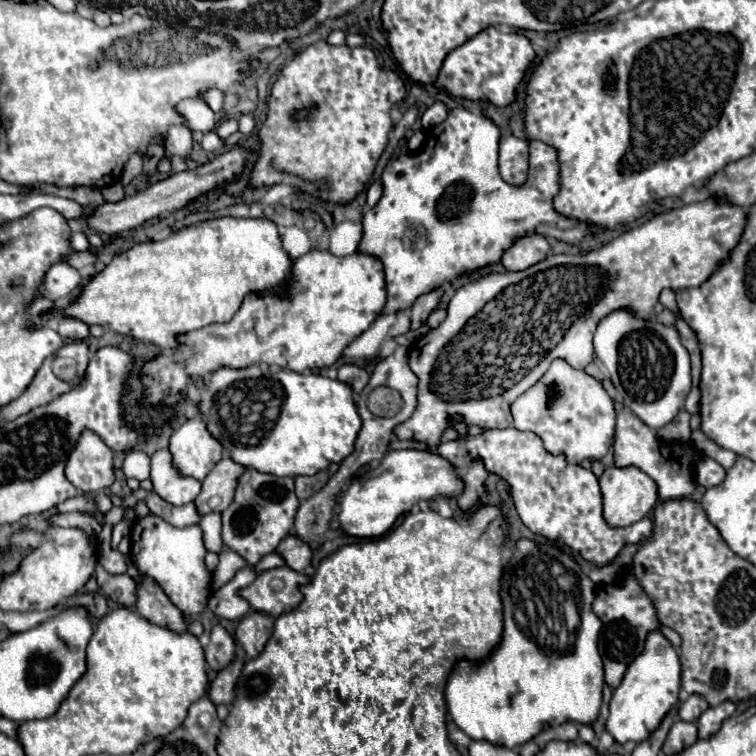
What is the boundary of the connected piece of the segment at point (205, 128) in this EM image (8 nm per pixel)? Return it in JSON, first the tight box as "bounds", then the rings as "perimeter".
{"bounds":[178,99,216,133],"perimeter":[[[184,99],[178,105],[178,113],[188,119],[188,127],[192,131],[202,131],[208,133],[216,127],[216,117],[212,109],[206,105],[202,99]]]}

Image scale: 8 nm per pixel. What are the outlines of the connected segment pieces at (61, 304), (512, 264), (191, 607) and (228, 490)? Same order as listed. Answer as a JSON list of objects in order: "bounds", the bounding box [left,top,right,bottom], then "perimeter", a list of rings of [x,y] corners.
[{"bounds":[40,263,82,310],"perimeter":[[[56,263],[46,273],[40,291],[44,297],[52,299],[57,308],[63,310],[69,304],[70,293],[80,283],[82,283],[82,275],[74,267],[70,267],[68,263]]]},{"bounds":[502,235,550,271],"perimeter":[[[524,235],[518,237],[512,247],[508,247],[502,255],[502,263],[510,271],[522,271],[538,261],[542,261],[550,251],[548,241],[542,235]]]},{"bounds":[130,515,212,615],"perimeter":[[[148,515],[144,519],[136,519],[132,527],[130,557],[134,565],[144,575],[152,577],[164,589],[168,599],[188,615],[200,615],[208,605],[212,573],[204,565],[204,555],[206,547],[202,539],[202,529],[198,525],[176,529],[164,519]]]},{"bounds":[194,457,244,515],"perimeter":[[[224,457],[220,463],[216,463],[216,467],[202,481],[202,491],[194,501],[198,515],[212,511],[222,513],[234,499],[234,489],[242,471],[244,467],[234,463],[230,457]]]}]

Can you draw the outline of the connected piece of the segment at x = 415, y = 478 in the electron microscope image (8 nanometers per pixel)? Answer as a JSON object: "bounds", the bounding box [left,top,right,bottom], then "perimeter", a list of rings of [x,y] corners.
{"bounds":[338,451,462,537],"perimeter":[[[388,451],[376,469],[354,477],[346,491],[338,495],[338,531],[350,537],[382,537],[396,519],[408,513],[418,501],[456,497],[462,487],[452,465],[432,451]]]}

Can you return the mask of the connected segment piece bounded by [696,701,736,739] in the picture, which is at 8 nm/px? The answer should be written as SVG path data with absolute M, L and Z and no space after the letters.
M724 701L718 707L708 707L708 711L704 711L700 715L700 719L696 721L696 725L698 725L698 737L708 739L710 735L714 735L720 729L722 721L726 717L732 717L734 713L736 713L736 705L732 701Z

